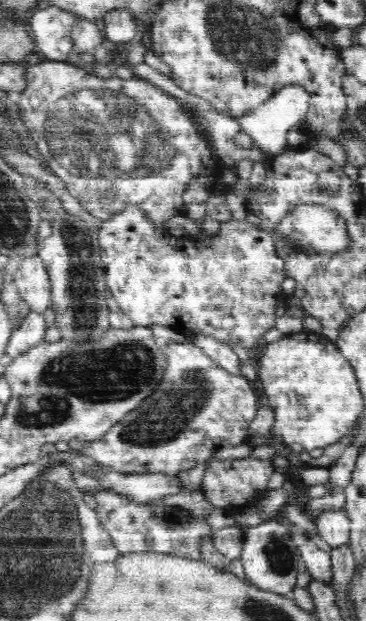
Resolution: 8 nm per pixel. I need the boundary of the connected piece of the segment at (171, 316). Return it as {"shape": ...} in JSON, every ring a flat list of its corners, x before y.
{"shape":[[128,205,112,219,102,221,99,229,100,259,108,291,114,296,119,308,136,326,152,324,170,325,176,331,196,336,214,336,227,345,241,345,252,349,263,343,263,335,274,326,274,312,285,302,282,281,287,277,281,258,277,237,284,236,294,242,298,250,310,252,339,252,350,245,346,220,323,205,298,205,290,211,278,227,270,233,246,220,222,222,220,235,210,247,196,245,189,237,174,235,162,224,152,223,145,211,137,205]]}

